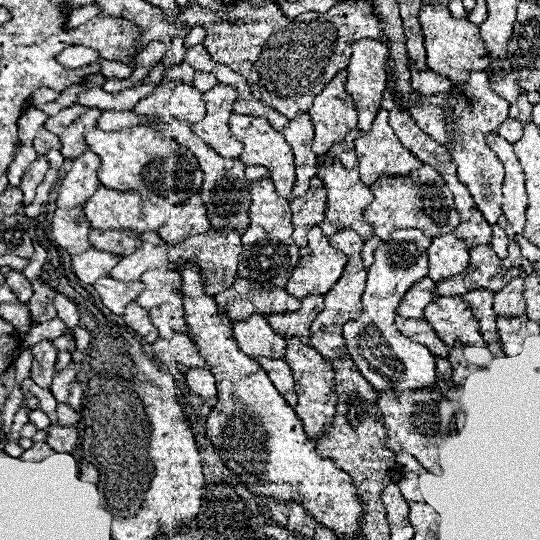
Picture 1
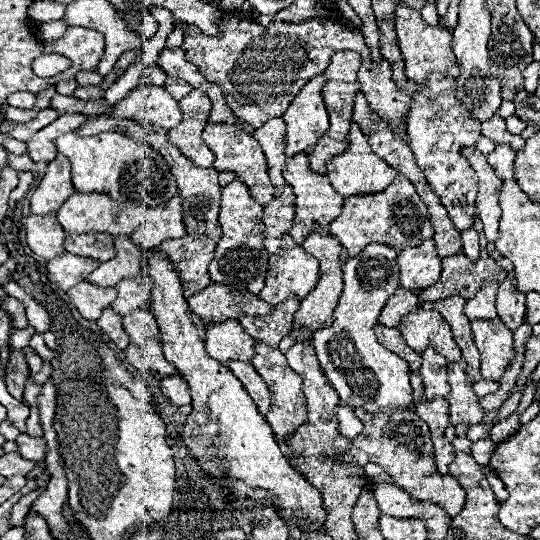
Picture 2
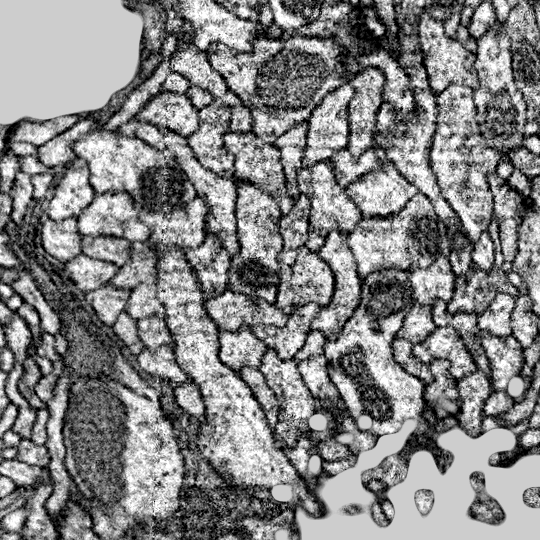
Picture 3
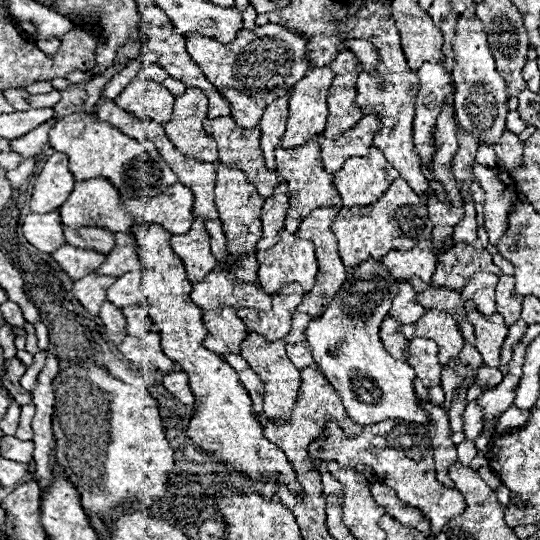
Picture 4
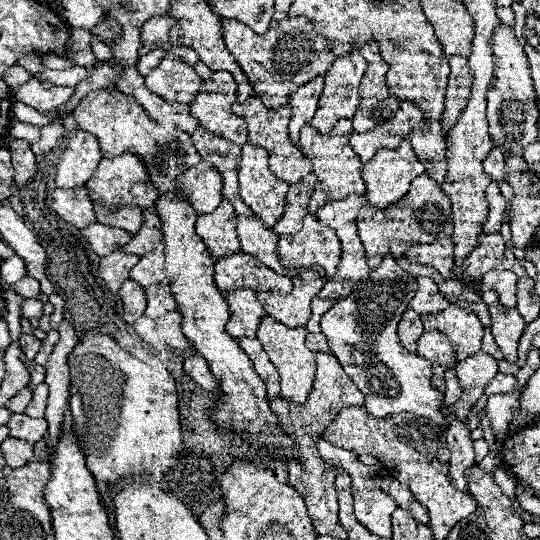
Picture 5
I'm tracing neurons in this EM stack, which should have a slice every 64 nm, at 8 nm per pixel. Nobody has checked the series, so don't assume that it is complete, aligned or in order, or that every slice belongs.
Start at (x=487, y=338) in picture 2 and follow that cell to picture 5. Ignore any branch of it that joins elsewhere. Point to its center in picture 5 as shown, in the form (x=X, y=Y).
(x=508, y=328)

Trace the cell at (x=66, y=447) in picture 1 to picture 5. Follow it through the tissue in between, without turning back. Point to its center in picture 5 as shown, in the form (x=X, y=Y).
(x=33, y=429)

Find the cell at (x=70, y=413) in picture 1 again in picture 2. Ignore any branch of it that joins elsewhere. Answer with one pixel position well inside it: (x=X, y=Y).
(x=35, y=429)

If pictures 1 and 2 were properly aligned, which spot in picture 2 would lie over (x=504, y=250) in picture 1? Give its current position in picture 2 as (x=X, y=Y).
(x=478, y=261)

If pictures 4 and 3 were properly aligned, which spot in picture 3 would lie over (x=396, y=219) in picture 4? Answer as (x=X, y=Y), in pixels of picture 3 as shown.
(x=414, y=236)

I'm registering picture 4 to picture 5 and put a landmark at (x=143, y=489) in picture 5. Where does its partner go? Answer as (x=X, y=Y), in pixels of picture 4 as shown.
(x=131, y=507)

